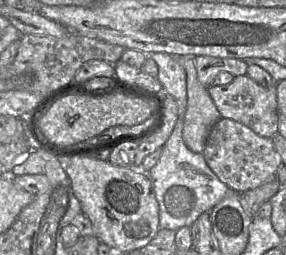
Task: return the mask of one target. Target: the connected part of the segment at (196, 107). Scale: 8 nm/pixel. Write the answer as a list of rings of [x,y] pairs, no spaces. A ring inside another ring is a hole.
[[[177,57],[187,74],[187,105],[183,120],[182,137],[193,152],[202,154],[208,135],[221,115],[208,93],[208,86],[197,79],[192,57]]]

